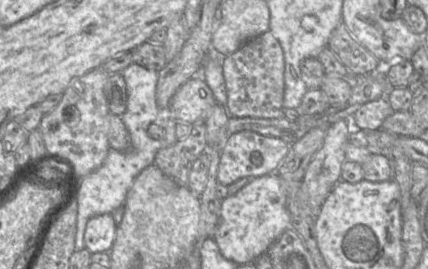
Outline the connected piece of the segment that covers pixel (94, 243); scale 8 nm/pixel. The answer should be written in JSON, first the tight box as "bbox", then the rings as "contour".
{"bbox":[84,214,116,253],"contour":[[[112,214],[91,217],[84,233],[85,248],[90,253],[109,252],[115,239],[116,228]]]}

